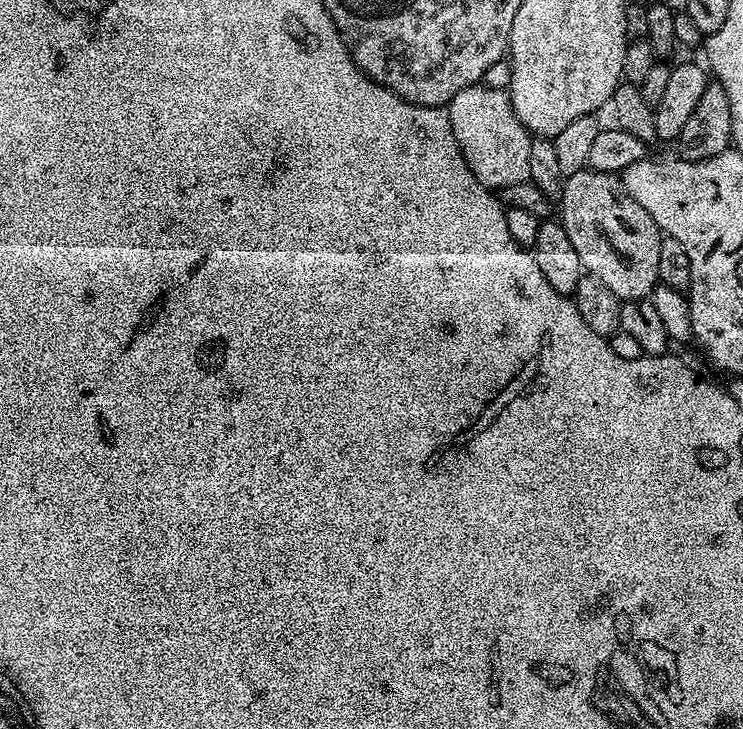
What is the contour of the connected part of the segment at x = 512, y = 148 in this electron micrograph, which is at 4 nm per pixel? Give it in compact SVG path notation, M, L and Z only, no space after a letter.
M483 83L471 84L466 90L458 90L447 104L452 133L478 182L493 190L518 186L518 182L529 180L533 137L514 114L511 95L505 89L503 92L500 88L484 87Z

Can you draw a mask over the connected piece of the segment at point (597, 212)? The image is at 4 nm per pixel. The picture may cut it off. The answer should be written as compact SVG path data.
M586 167L570 174L558 197L558 220L564 225L574 250L578 250L578 262L587 275L598 278L622 302L651 297L660 279L658 246L662 233L654 218L630 198L613 173L594 172Z

